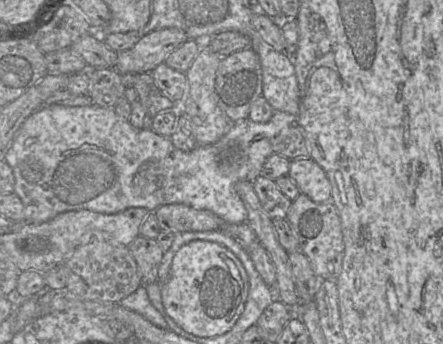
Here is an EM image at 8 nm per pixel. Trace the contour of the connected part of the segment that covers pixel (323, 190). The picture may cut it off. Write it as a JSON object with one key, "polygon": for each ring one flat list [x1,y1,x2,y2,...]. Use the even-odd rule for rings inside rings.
{"polygon":[[309,156,290,161,287,174,297,185,301,194,316,203,331,201,331,183,325,171]]}

